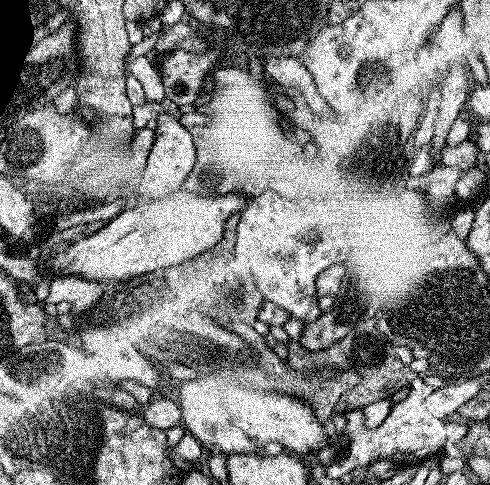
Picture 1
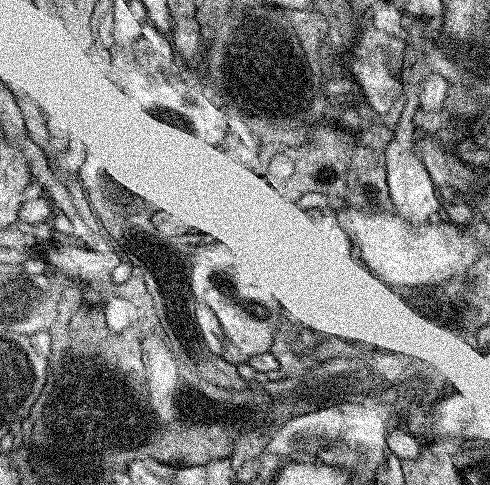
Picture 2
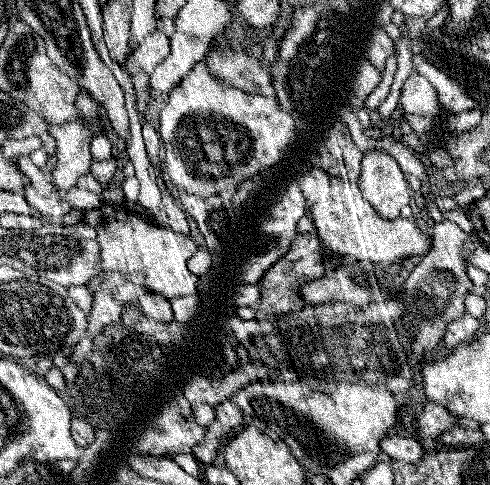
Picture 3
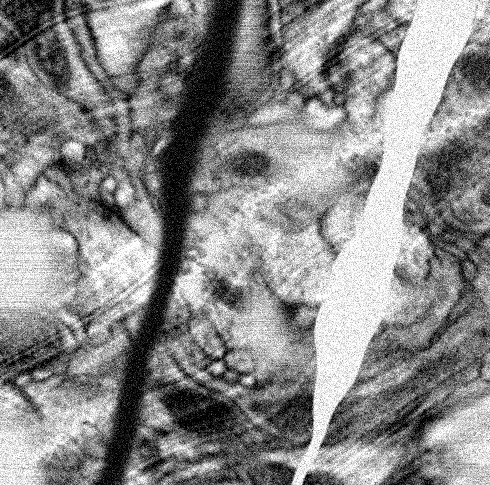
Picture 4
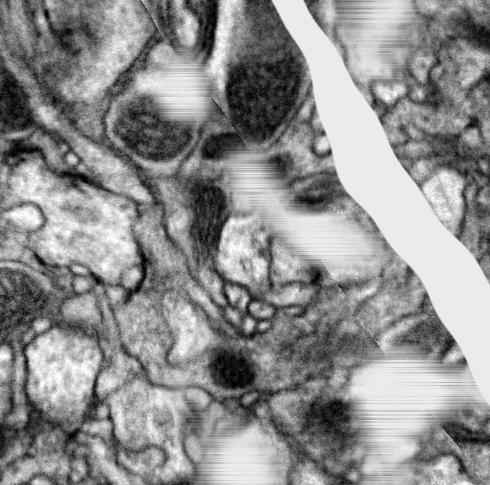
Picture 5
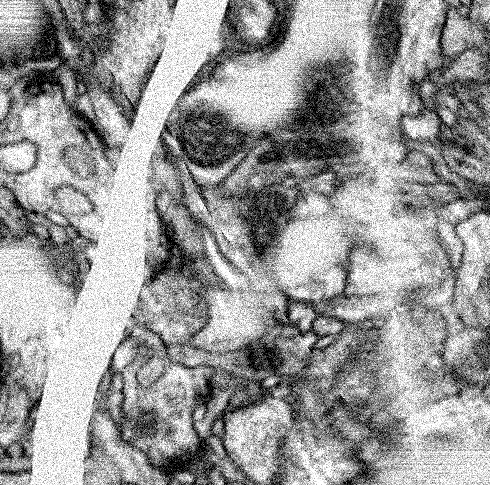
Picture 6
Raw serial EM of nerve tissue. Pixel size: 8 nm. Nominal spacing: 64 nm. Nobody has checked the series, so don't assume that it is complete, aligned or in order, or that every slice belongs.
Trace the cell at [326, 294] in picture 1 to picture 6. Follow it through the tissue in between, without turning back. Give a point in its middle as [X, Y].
[300, 316]

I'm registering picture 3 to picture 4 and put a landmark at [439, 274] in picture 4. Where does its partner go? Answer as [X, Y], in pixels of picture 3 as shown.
[407, 221]

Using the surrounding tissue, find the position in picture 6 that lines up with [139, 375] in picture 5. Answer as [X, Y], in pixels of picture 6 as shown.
[159, 353]

